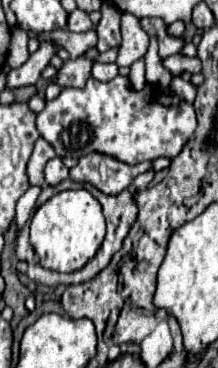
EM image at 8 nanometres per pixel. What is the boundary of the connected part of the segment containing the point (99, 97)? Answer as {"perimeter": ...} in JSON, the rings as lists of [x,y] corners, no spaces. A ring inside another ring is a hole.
{"perimeter":[[[117,76],[109,82],[99,82],[95,78],[89,78],[85,88],[63,88],[61,94],[55,100],[47,102],[45,110],[41,114],[37,114],[39,134],[55,148],[59,158],[65,158],[65,156],[81,158],[89,152],[101,152],[101,154],[109,154],[125,164],[139,164],[143,160],[153,162],[159,156],[175,158],[181,152],[181,148],[185,146],[185,142],[193,140],[195,128],[197,128],[197,118],[195,118],[193,106],[179,102],[177,106],[167,108],[157,100],[153,86],[147,84],[145,90],[133,92],[133,90],[129,90],[125,76]]]}

